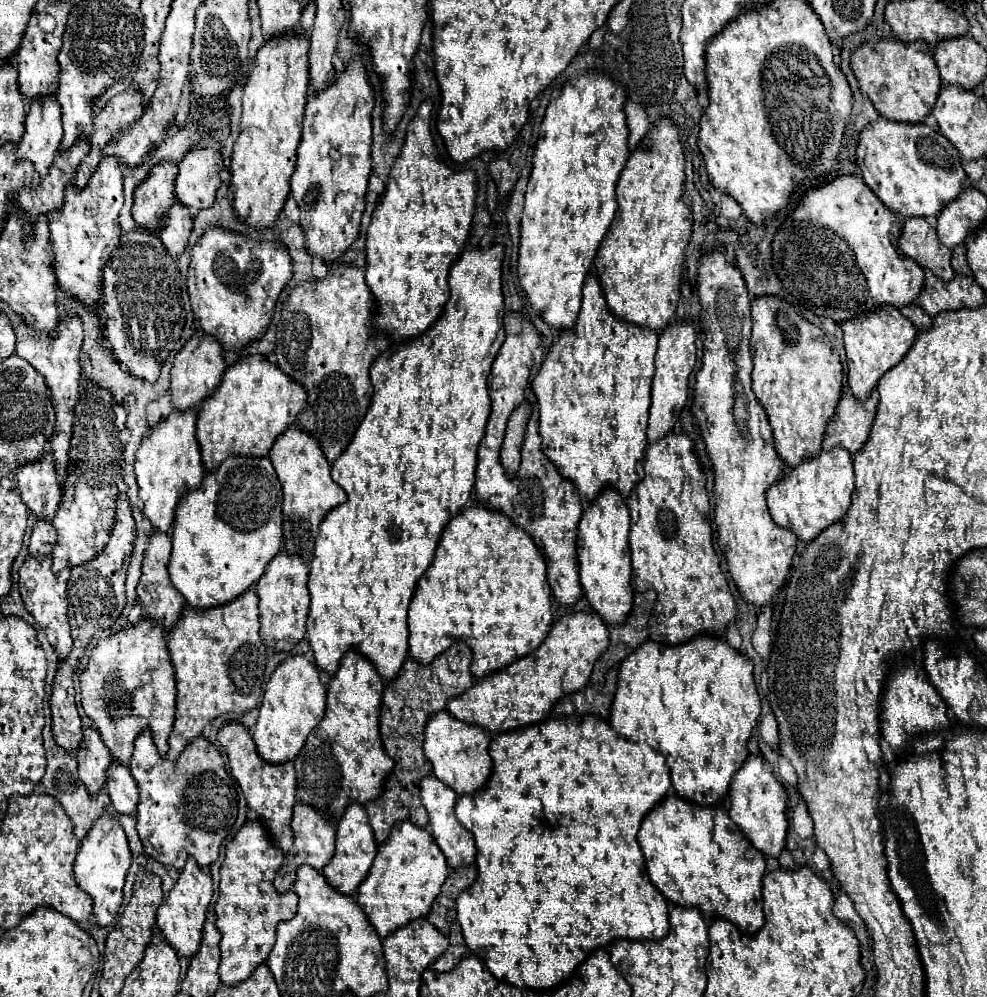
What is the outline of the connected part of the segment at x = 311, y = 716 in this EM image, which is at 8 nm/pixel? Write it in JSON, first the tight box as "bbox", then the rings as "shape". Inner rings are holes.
{"bbox":[252,654,326,764],"shape":[[[296,654],[282,660],[266,684],[266,692],[260,704],[258,722],[252,728],[252,738],[258,746],[260,756],[266,762],[280,764],[294,760],[306,742],[306,734],[318,726],[326,708],[326,688],[320,682],[318,666],[306,656]]]}

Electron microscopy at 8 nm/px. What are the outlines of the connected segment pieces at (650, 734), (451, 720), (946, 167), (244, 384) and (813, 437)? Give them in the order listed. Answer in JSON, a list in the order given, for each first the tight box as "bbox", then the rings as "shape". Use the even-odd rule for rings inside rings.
[{"bbox":[610,634,760,806],"shape":[[[700,634],[680,646],[646,640],[620,664],[618,688],[610,708],[612,728],[628,740],[650,742],[652,748],[666,754],[672,786],[678,796],[712,806],[728,794],[732,776],[748,756],[746,742],[760,716],[760,698],[754,684],[754,662],[740,650],[732,648],[722,636]]]},{"bbox":[424,710,492,794],"shape":[[[440,710],[430,716],[424,728],[424,754],[432,762],[432,770],[436,778],[440,778],[446,786],[456,790],[456,794],[468,794],[480,790],[480,786],[486,784],[490,770],[492,770],[492,760],[488,754],[488,744],[492,736],[488,730],[470,724],[470,722],[460,722],[448,710]]]},{"bbox":[856,118,966,218],"shape":[[[886,118],[872,122],[860,134],[856,164],[868,188],[896,214],[904,218],[938,218],[948,202],[964,190],[966,172],[958,150],[926,124],[898,124]]]},{"bbox":[196,354,306,472],"shape":[[[252,354],[236,360],[222,376],[222,382],[216,390],[202,402],[198,420],[196,420],[196,438],[202,450],[202,462],[208,472],[216,470],[216,466],[228,458],[230,454],[244,454],[244,456],[266,456],[278,438],[290,424],[296,422],[298,412],[306,404],[306,390],[294,378],[280,370],[274,362],[268,362],[262,354]]]},{"bbox":[752,296,842,468],"shape":[[[776,296],[752,302],[752,388],[774,432],[774,448],[788,468],[822,450],[828,418],[842,396],[842,362],[826,334]]]}]

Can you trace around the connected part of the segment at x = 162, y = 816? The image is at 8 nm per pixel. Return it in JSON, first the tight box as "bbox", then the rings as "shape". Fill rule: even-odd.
{"bbox":[130,730,238,870],"shape":[[[144,730],[134,742],[130,772],[140,788],[136,830],[146,854],[178,870],[186,864],[188,856],[194,856],[200,866],[212,864],[218,858],[222,840],[236,822],[238,806],[234,780],[226,772],[218,748],[204,736],[198,736],[188,742],[186,752],[178,760],[166,760],[164,756],[160,758],[152,732]]]}

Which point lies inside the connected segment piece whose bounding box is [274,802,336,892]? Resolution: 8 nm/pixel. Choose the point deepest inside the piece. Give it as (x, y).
(314, 835)

